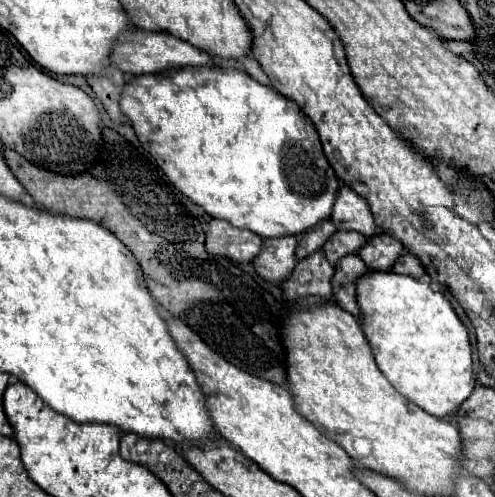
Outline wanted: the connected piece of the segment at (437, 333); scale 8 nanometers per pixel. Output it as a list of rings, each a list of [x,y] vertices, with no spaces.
[[[390,270],[366,272],[356,284],[356,300],[360,306],[362,330],[372,346],[380,372],[402,396],[420,406],[424,412],[438,418],[452,416],[474,390],[476,378],[472,374],[472,348],[468,344],[466,326],[458,320],[450,302],[440,292],[434,292],[428,284],[422,284],[410,276],[394,274]]]

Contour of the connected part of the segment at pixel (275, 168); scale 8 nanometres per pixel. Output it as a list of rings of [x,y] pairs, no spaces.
[[[212,66],[212,68],[182,68],[180,72],[162,72],[162,74],[156,74],[156,76],[132,76],[124,84],[122,98],[120,98],[120,108],[128,116],[132,128],[134,128],[138,140],[140,140],[140,144],[158,162],[158,166],[164,170],[164,174],[168,176],[168,180],[184,196],[188,196],[194,204],[202,206],[212,218],[228,220],[232,226],[250,230],[250,232],[254,232],[254,234],[258,234],[262,238],[296,236],[296,234],[302,234],[306,230],[312,230],[324,218],[330,218],[332,204],[334,204],[334,198],[336,198],[336,190],[340,186],[340,180],[336,178],[334,170],[326,162],[326,156],[322,152],[322,144],[320,144],[320,138],[318,138],[318,132],[316,132],[312,120],[300,110],[300,106],[294,100],[282,96],[280,92],[276,92],[270,86],[260,84],[258,80],[254,80],[252,76],[248,76],[246,72],[236,70],[236,68]]]

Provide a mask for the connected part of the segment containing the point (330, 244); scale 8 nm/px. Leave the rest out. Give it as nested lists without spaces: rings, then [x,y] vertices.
[[[338,230],[334,236],[322,246],[322,252],[330,264],[336,264],[342,256],[350,252],[358,252],[364,246],[366,236],[352,230]]]

